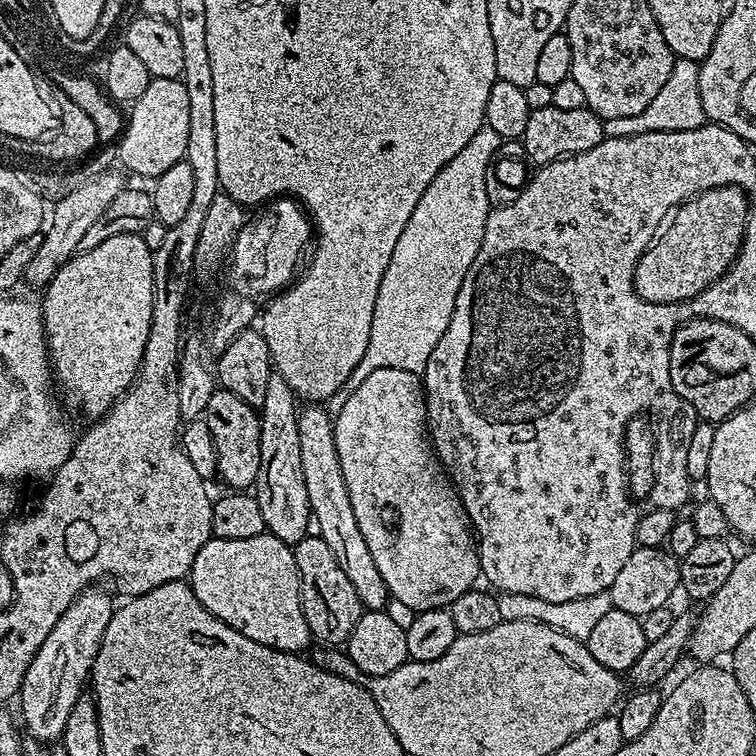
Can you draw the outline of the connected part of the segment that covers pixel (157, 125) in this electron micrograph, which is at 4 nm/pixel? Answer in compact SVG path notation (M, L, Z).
M153 79L146 86L142 98L131 105L126 127L118 141L119 163L124 163L136 176L155 178L166 174L174 162L184 159L189 131L190 98L183 79Z

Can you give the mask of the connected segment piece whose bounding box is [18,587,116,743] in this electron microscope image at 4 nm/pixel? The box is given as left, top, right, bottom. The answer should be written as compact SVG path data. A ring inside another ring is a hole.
M88 588L67 607L66 613L58 618L49 637L38 648L38 653L23 676L23 685L18 693L25 724L23 727L37 743L53 743L61 739L66 720L82 697L83 686L85 689L89 681L94 658L97 657L102 638L116 609L111 598L100 590Z

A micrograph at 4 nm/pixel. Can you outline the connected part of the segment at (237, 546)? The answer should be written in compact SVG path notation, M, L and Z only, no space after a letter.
M272 535L233 540L213 538L206 541L192 563L190 583L198 602L202 602L202 606L206 606L206 610L210 610L214 618L226 622L226 626L238 630L238 634L246 634L246 638L262 642L262 646L300 654L305 651L304 647L309 647L308 640L313 639L312 631L309 630L306 618L302 614L300 575L294 562L292 548Z

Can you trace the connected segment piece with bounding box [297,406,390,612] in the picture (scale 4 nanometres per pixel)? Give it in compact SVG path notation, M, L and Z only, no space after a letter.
M304 406L299 409L297 424L299 449L302 456L302 472L305 474L307 497L311 517L318 522L316 532L330 546L338 566L346 570L355 592L360 599L361 609L382 612L390 599L382 573L370 555L370 546L358 530L358 518L354 518L354 506L350 506L350 490L346 490L346 478L342 478L342 462L338 462L338 446L334 442L334 420L324 406Z

